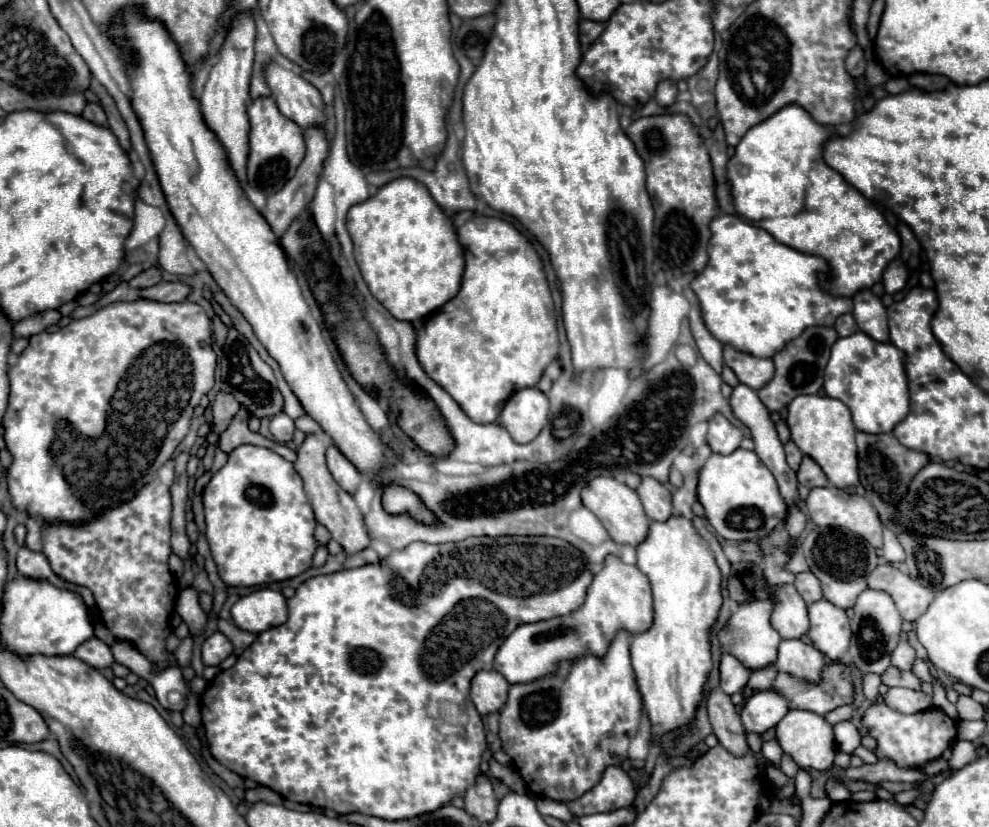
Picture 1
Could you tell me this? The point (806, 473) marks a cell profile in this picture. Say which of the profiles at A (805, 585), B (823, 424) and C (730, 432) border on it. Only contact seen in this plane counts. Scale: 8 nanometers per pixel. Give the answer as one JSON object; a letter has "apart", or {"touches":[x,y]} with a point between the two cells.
{"A":"apart","B":{"touches":[820,467]},"C":"apart"}

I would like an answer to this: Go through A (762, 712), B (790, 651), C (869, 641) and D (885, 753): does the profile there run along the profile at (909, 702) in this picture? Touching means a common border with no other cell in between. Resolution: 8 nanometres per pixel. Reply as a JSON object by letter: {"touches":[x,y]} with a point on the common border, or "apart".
{"A":"apart","B":"apart","C":"apart","D":{"touches":[901,711]}}

